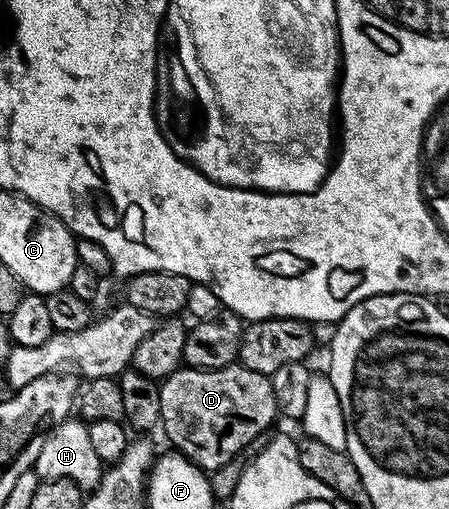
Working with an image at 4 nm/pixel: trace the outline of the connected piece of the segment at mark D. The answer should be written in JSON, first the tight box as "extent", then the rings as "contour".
{"extent":[160,363,278,471],"contour":[[[239,363],[221,369],[175,369],[160,382],[160,394],[160,425],[172,444],[169,446],[205,471],[230,464],[278,417],[271,376],[250,371]]]}

